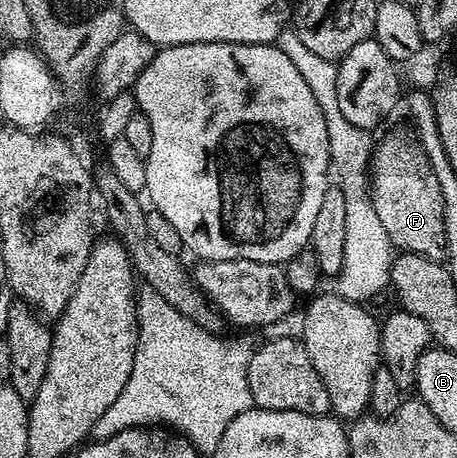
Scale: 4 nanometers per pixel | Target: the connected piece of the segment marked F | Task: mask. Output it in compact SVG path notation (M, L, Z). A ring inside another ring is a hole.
M394 131L384 136L382 143L373 144L368 164L368 198L374 205L376 217L380 217L380 225L384 225L391 244L399 252L411 255L422 255L422 249L434 247L440 231L438 201L432 199L428 183L420 175L423 158L424 163L430 163L417 142L409 143L400 132Z

